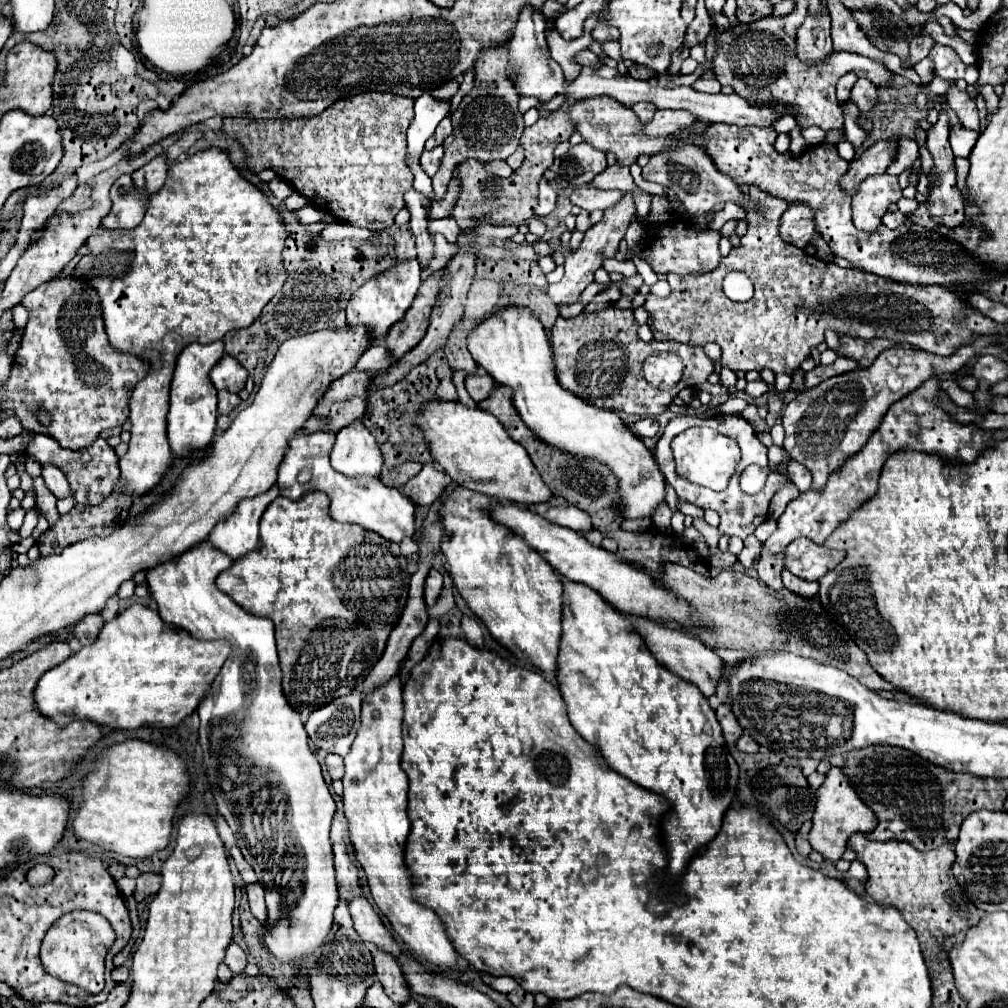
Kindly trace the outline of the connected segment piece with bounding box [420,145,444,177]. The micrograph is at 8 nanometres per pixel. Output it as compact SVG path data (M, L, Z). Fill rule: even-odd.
M438 145L438 147L434 147L432 151L424 151L422 153L422 169L432 177L436 171L438 171L438 167L440 167L440 159L442 159L442 155L444 155L444 151L442 151L442 147Z

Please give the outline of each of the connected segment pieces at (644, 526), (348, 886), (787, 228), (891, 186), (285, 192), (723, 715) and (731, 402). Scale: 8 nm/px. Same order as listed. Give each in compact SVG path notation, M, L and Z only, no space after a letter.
M636 519L636 520L624 520L621 523L621 528L629 532L642 532L646 531L652 526L651 519Z
M334 843L334 867L336 881L340 887L340 899L348 901L352 893L360 893L360 887L358 887L358 869L352 863L352 857L344 843Z
M806 203L788 205L780 221L780 235L788 243L802 249L812 239L814 233L816 233L816 223L812 215L812 207Z
M898 175L866 177L852 195L852 223L862 231L876 231L882 225L882 215L892 203L898 203L902 189Z
M272 179L272 181L268 181L268 187L270 187L272 195L274 195L276 199L280 199L280 201L292 193L292 187L290 187L288 183L284 183L282 179Z
M722 705L716 709L716 715L718 715L718 721L722 725L722 731L724 731L724 739L728 743L736 743L742 735L742 729L736 721L736 717L730 713L730 705Z
M730 397L726 403L722 403L722 413L728 413L728 415L740 415L750 403L746 399L740 399L740 397Z

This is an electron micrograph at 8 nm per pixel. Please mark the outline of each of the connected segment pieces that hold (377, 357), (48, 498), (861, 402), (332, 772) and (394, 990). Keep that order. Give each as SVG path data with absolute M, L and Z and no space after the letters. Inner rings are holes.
M384 343L368 347L368 349L366 349L366 353L358 357L356 367L368 367L370 371L386 369L386 367L388 367L388 351L386 351Z
M40 477L34 479L34 489L36 489L36 505L40 507L42 515L48 519L50 525L56 523L58 511L56 511L56 497L52 497L52 493L48 493L48 487L44 485L44 481Z
M980 335L970 345L960 345L948 357L934 355L916 347L896 345L882 351L866 369L830 377L816 385L816 389L798 393L798 397L790 401L782 411L782 425L786 429L786 453L794 461L810 469L810 473L814 475L812 489L820 489L820 485L824 485L824 481L828 479L828 473L832 473L832 469L840 465L844 457L856 453L856 449L860 449L860 445L868 441L868 437L876 431L876 425L880 425L880 417L884 417L894 401L908 395L932 375L956 373L970 357L974 357L980 349L998 343L998 339L1000 335Z
M326 755L326 769L328 769L328 775L332 779L342 779L344 777L344 763L336 755Z
M376 949L374 951L374 969L376 969L376 977L384 985L386 993L396 1003L404 1005L410 999L410 991L406 987L404 973L402 973L400 965L394 961L394 957L390 953L386 953L384 949Z

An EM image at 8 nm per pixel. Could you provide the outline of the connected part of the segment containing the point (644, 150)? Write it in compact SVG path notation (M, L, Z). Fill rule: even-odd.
M608 95L576 101L568 109L568 119L574 123L576 131L584 137L584 141L588 145L592 145L594 149L600 149L600 151L614 153L618 165L632 165L632 163L636 163L636 159L640 155L652 155L652 153L664 151L676 143L674 137L654 137L654 139L640 137L640 133L636 133L636 129L640 129L642 121L628 107L624 107L622 103L614 101Z

